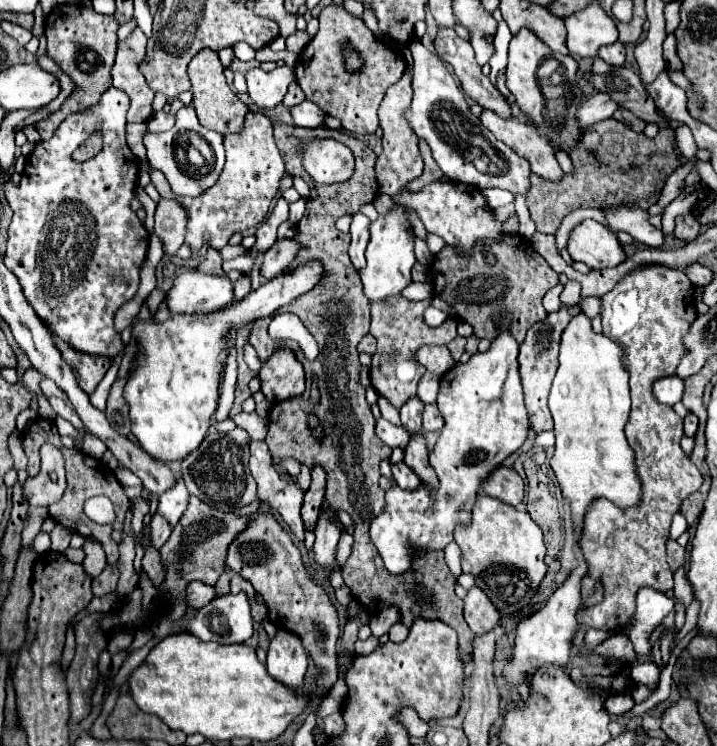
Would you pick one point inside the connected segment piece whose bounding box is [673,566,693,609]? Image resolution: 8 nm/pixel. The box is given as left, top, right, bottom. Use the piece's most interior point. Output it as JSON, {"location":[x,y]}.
{"location":[682,590]}

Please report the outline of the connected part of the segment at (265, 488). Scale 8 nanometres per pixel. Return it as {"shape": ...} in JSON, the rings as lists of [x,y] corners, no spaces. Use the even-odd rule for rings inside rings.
{"shape":[[[251,441],[249,469],[257,483],[257,497],[263,503],[267,503],[273,511],[277,511],[289,525],[291,533],[299,541],[303,541],[305,527],[299,513],[303,505],[303,491],[295,487],[293,477],[283,479],[277,471],[273,471],[271,455],[265,441]]]}

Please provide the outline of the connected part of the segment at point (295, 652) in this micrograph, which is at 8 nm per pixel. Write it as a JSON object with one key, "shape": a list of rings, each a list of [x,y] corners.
{"shape":[[[279,629],[267,651],[267,673],[285,687],[299,691],[307,671],[307,655],[301,639],[287,629]]]}

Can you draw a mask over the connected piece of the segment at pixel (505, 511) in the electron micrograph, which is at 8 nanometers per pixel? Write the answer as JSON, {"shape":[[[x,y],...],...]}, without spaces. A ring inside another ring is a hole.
{"shape":[[[479,493],[471,511],[471,523],[457,525],[455,529],[455,543],[463,553],[463,573],[475,577],[475,585],[485,591],[499,611],[511,615],[529,605],[547,571],[547,565],[543,563],[543,533],[527,511],[519,511],[499,499]]]}

